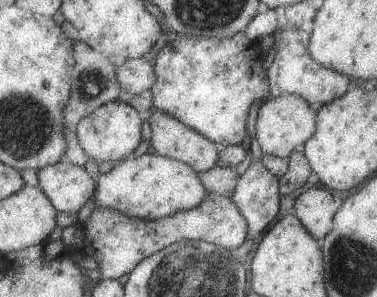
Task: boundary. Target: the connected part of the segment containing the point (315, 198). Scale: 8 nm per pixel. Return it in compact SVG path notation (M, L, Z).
M313 188L301 193L293 206L293 214L297 215L306 225L307 230L318 240L322 241L331 231L334 230L334 218L344 201L335 198L329 190L325 188Z

